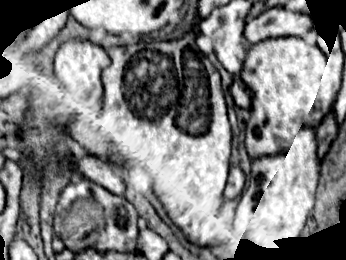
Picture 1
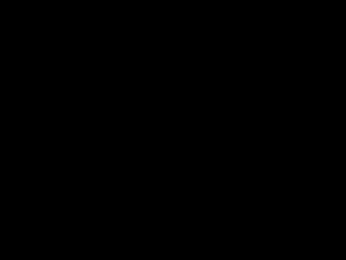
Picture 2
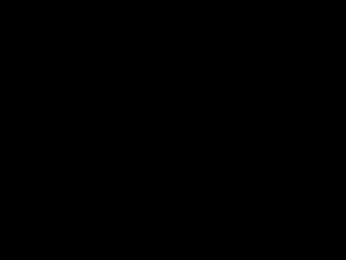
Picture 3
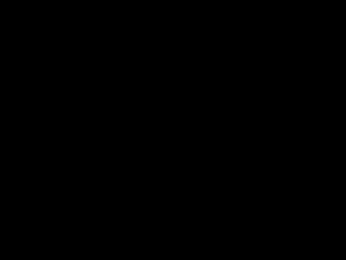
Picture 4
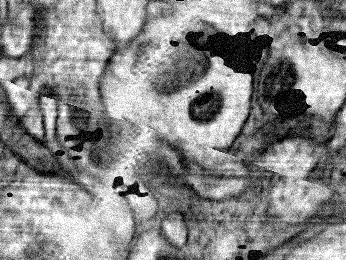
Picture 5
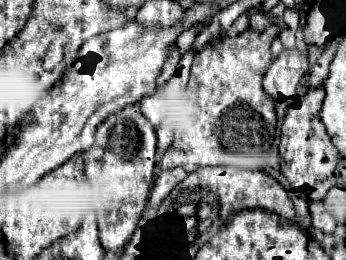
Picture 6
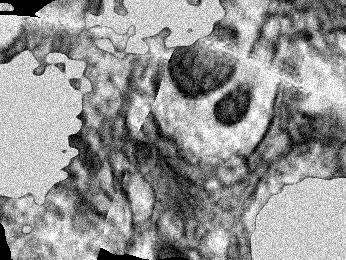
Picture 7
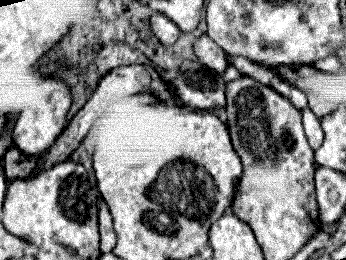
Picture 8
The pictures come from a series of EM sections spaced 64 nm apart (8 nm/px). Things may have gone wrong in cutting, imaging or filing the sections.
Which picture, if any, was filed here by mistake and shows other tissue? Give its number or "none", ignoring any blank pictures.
6

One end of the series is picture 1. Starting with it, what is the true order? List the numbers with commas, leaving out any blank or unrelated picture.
1, 7, 5, 8

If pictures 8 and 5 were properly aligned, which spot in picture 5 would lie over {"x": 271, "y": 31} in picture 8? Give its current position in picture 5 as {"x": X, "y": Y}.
{"x": 62, "y": 214}

